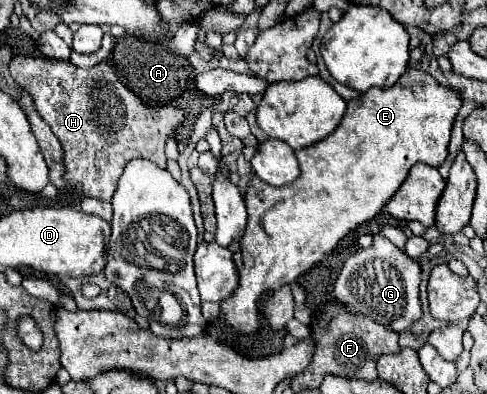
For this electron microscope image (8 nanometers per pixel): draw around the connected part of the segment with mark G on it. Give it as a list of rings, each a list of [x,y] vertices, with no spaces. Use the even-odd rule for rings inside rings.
[[[377,234],[373,236],[373,244],[369,248],[359,250],[343,264],[335,282],[335,298],[347,306],[353,306],[359,314],[369,316],[373,322],[383,324],[387,330],[405,332],[421,318],[419,282],[419,264],[387,238]]]

